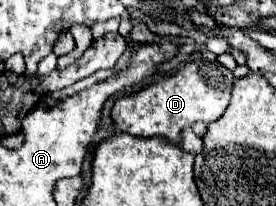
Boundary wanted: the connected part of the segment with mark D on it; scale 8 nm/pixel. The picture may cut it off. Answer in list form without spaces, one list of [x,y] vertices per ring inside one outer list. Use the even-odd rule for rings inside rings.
[[[202,59],[202,75],[200,61],[190,61],[184,65],[184,75],[178,71],[174,75],[160,77],[136,93],[118,97],[112,107],[112,121],[122,133],[130,133],[134,137],[164,137],[178,145],[180,131],[184,127],[192,127],[196,121],[212,123],[222,117],[230,101],[232,85],[232,71],[228,71],[218,61]]]

